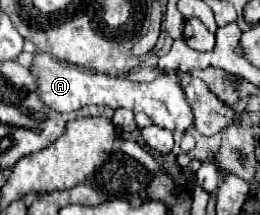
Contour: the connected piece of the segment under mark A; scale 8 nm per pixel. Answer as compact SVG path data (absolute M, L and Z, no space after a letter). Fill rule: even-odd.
M37 52L35 54L29 72L37 80L35 92L37 92L39 100L55 112L75 112L75 110L79 110L87 104L97 104L97 106L109 106L113 110L127 108L127 110L133 110L133 112L143 112L157 126L173 130L173 132L175 130L185 130L193 124L191 106L187 104L185 92L181 90L179 80L173 72L163 74L149 84L141 84L141 82L131 82L131 80L121 78L121 76L109 76L109 74L89 72L89 70L83 70L83 68L63 66L47 52Z

